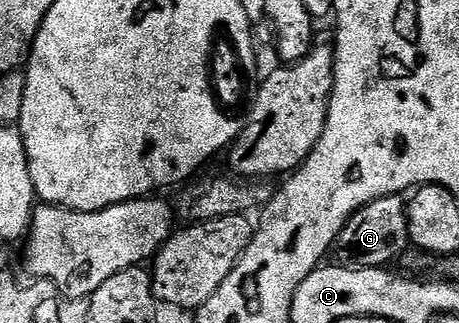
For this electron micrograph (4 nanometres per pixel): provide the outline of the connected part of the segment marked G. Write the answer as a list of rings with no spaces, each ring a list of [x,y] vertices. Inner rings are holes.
[[[402,196],[377,199],[365,207],[361,207],[345,223],[345,227],[339,232],[339,238],[333,246],[333,257],[338,264],[345,269],[382,269],[390,266],[391,260],[402,258],[408,252],[411,245],[409,235],[409,219],[407,218],[407,201]]]

